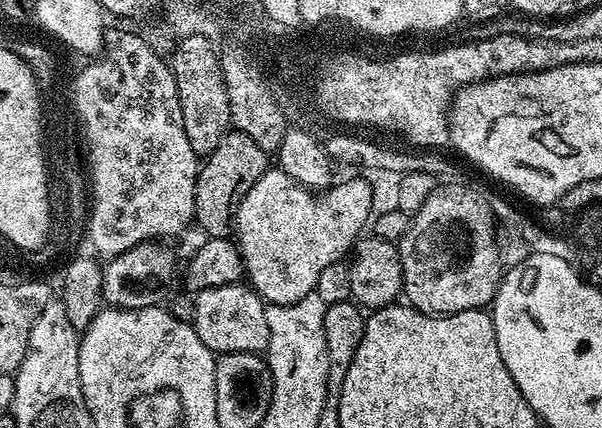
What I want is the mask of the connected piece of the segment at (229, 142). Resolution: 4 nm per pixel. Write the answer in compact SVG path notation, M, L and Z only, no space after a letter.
M230 130L223 141L219 141L219 149L204 156L197 173L193 218L196 226L206 231L204 234L208 238L227 239L234 234L239 205L243 197L247 197L251 185L255 185L255 181L259 181L259 177L266 171L265 159L267 153L259 149L251 137L235 130Z

